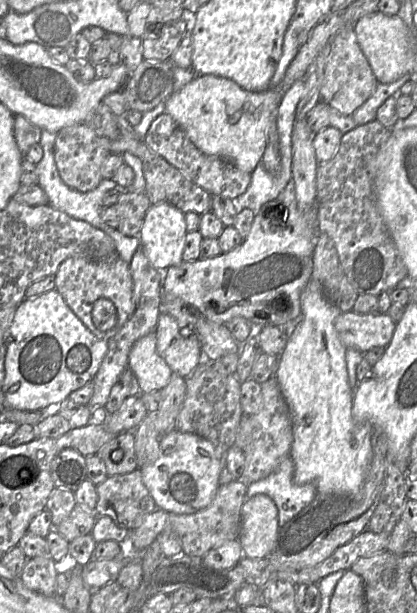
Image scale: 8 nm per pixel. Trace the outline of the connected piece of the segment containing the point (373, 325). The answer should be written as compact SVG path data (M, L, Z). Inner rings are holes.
M341 312L335 320L335 329L346 348L354 348L363 354L374 347L387 347L396 323L384 313L358 314Z

